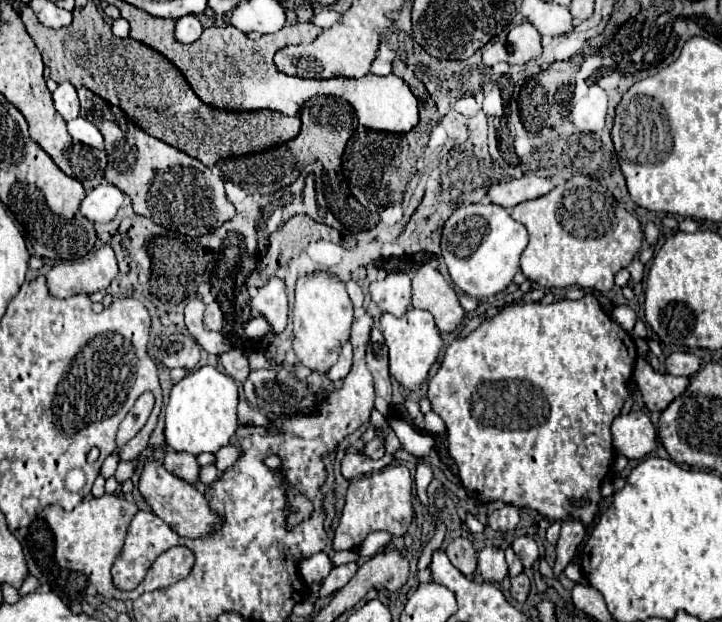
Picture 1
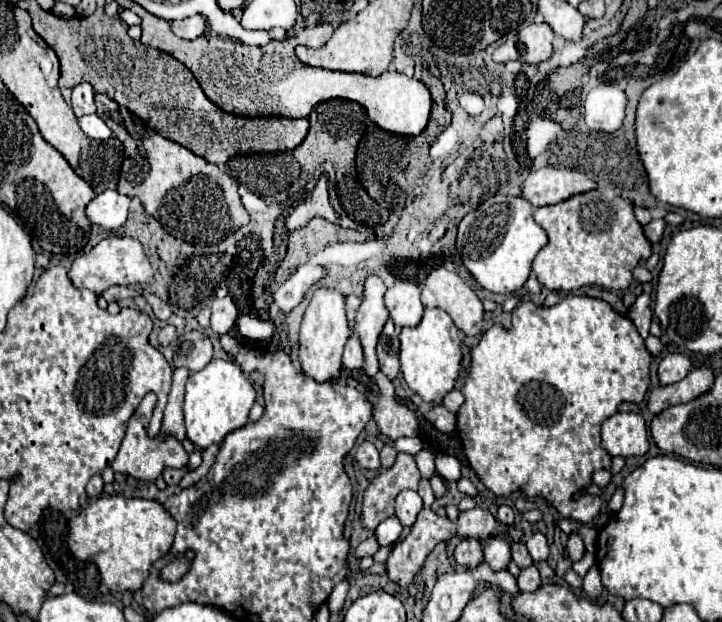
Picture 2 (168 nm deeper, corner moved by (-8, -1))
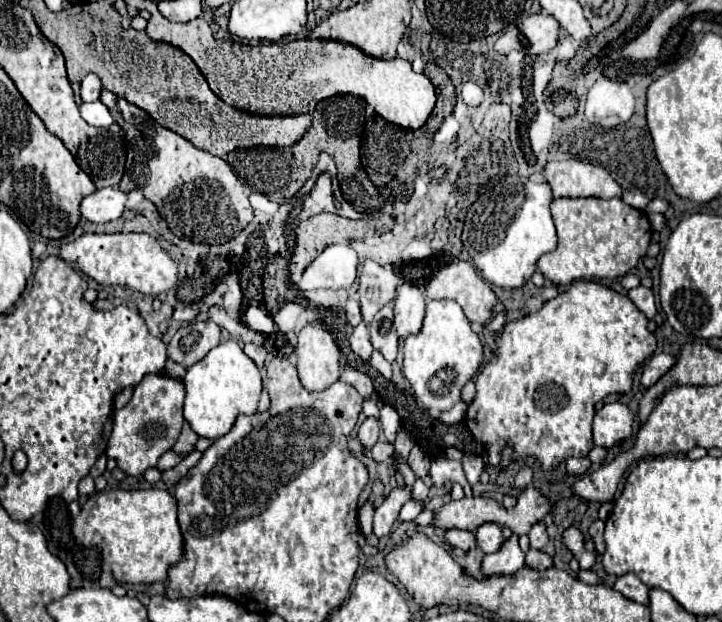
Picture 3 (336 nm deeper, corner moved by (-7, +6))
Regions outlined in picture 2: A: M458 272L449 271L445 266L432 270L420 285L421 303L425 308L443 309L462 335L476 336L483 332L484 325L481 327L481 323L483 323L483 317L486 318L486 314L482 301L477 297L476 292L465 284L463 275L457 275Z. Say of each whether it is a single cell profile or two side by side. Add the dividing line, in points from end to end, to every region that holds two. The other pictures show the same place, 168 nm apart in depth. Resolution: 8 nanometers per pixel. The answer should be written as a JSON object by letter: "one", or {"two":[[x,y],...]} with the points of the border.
{"A":"one"}

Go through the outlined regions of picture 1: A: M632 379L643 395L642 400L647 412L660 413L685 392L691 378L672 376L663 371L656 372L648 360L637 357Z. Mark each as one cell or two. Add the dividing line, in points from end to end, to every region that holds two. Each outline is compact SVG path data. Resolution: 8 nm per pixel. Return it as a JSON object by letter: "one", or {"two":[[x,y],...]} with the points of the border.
{"A":"one"}

